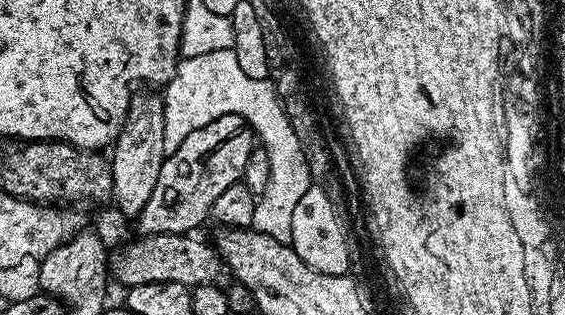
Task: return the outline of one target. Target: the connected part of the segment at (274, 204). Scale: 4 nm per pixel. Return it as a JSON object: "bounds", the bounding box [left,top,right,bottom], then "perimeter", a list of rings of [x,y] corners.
{"bounds":[163,50,311,243],"perimeter":[[[233,50],[223,52],[207,52],[203,56],[191,56],[181,58],[177,63],[177,73],[174,74],[170,82],[163,87],[163,101],[165,111],[163,112],[163,148],[166,155],[173,154],[191,132],[201,130],[207,124],[211,124],[213,118],[237,114],[248,122],[254,135],[259,136],[260,145],[267,152],[271,160],[271,180],[267,188],[257,198],[257,207],[253,217],[252,229],[263,232],[280,242],[291,243],[291,216],[295,213],[295,208],[299,204],[299,199],[303,197],[303,192],[311,184],[309,176],[309,165],[305,159],[305,149],[301,147],[299,136],[291,128],[289,118],[285,114],[285,108],[281,105],[281,100],[273,88],[272,81],[251,80],[251,76],[246,76],[239,68],[239,60],[235,60]]]}

